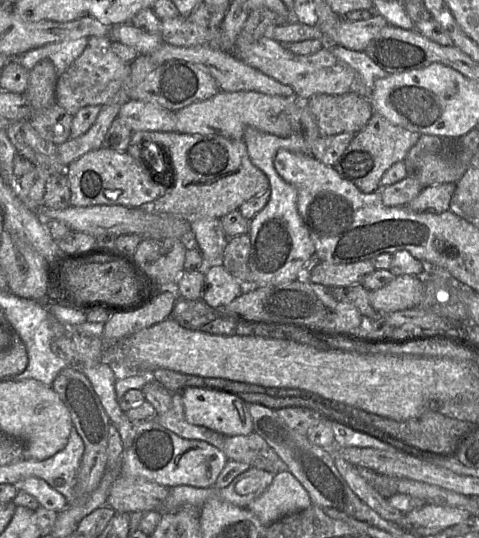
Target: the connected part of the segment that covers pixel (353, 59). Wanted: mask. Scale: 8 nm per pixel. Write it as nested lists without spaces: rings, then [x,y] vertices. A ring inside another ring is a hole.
[[[334,45],[331,51],[334,55],[351,66],[358,77],[358,89],[354,93],[368,98],[370,96],[374,82],[389,75],[380,68],[365,51],[354,51],[341,45]]]

